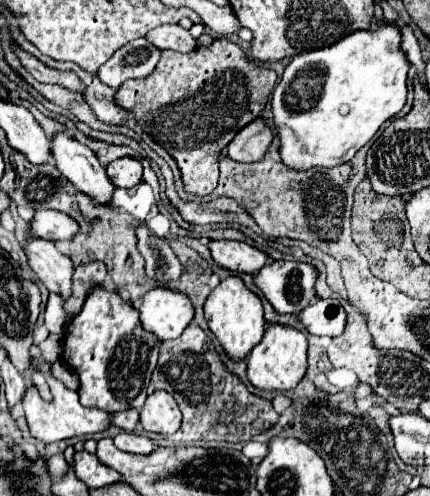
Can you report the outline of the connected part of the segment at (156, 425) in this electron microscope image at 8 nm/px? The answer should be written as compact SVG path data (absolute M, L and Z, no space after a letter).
M155 391L147 397L141 409L141 427L149 433L173 435L181 425L181 411L175 399L165 391Z

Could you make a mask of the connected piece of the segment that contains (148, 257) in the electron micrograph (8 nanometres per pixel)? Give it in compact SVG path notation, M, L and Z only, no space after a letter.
M137 225L137 249L145 259L147 277L157 281L161 287L167 287L183 275L183 265L171 245L165 239L151 235L147 225Z

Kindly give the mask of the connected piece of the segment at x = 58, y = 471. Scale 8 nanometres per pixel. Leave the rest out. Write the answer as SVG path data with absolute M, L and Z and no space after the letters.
M51 455L51 457L47 459L47 469L49 469L49 473L51 473L53 477L65 475L67 467L65 467L65 459L63 459L63 455Z

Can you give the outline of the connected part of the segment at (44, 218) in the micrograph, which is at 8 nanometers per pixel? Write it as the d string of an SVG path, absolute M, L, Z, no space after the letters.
M47 209L35 211L29 225L37 237L43 237L49 241L71 239L79 231L77 221L73 221L69 215L59 211L47 211Z

